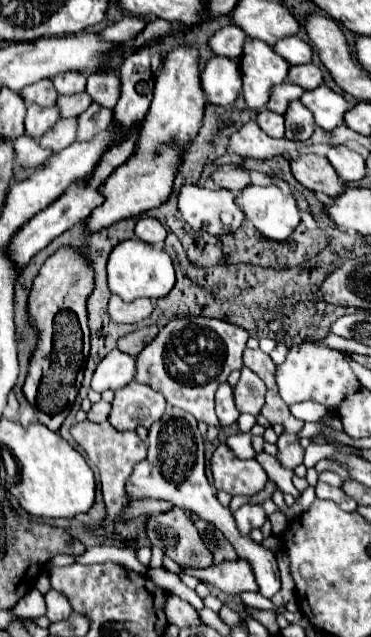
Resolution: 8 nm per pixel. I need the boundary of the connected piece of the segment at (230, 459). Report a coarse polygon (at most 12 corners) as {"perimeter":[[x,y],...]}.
{"perimeter":[[227,444],[211,456],[213,484],[231,496],[263,490],[267,472]]}

